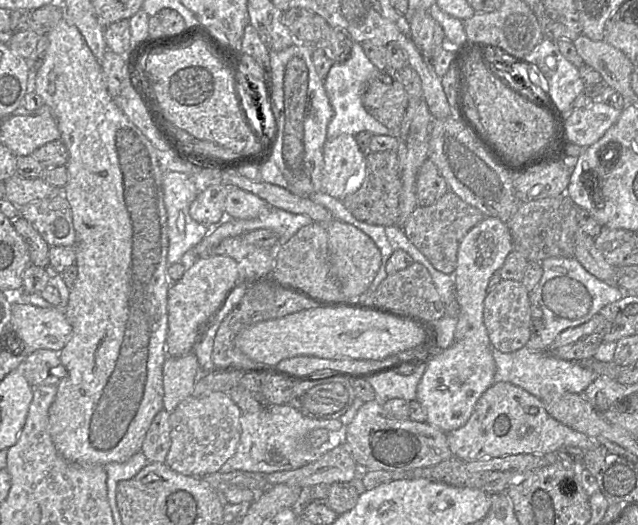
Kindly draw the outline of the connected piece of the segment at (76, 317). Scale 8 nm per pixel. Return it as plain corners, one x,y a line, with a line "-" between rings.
65,16
64,18
52,29
47,33
49,39
49,47
47,49
47,53
45,55
45,59
41,67
32,73
32,89
43,99
44,104
47,105
58,126
60,132
60,140
64,143
68,151
68,161
66,163
66,168
68,171
68,180
65,187
62,190
63,195
67,199
73,220
73,226
75,229
75,244
73,249
76,254
76,261
75,264
77,266
77,278
70,288
69,291
69,298
68,302
64,308
64,313
72,326
72,334
69,338
66,345
61,349
59,353
59,359
61,364
58,369
64,370
65,374
63,377
60,377
60,380
57,384
57,392
55,399
52,405
49,408
49,415
48,415
48,431
50,433
51,439
54,443
54,446
57,452
67,461
72,463
77,463
81,465
103,465
109,463
123,463
126,462
129,458
131,458
134,454
141,451
141,447
147,431
154,419
154,417
163,409
163,396
164,396
164,389
163,389
163,378
162,378
162,369
163,364
167,358
166,354
166,337
167,337
167,330
168,330
168,309
167,309
167,299
168,299
168,290
171,285
167,277
167,251
168,251
168,219
167,219
167,212
164,205
164,192
163,192
163,172
162,168
159,164
156,148
152,145
152,143
146,138
146,136
128,119
128,117
121,111
118,105
115,103
115,99
109,94
106,83
104,80
102,68
100,62
95,58
92,51
86,44
83,36
81,35
80,31
77,29
75,25
73,25

